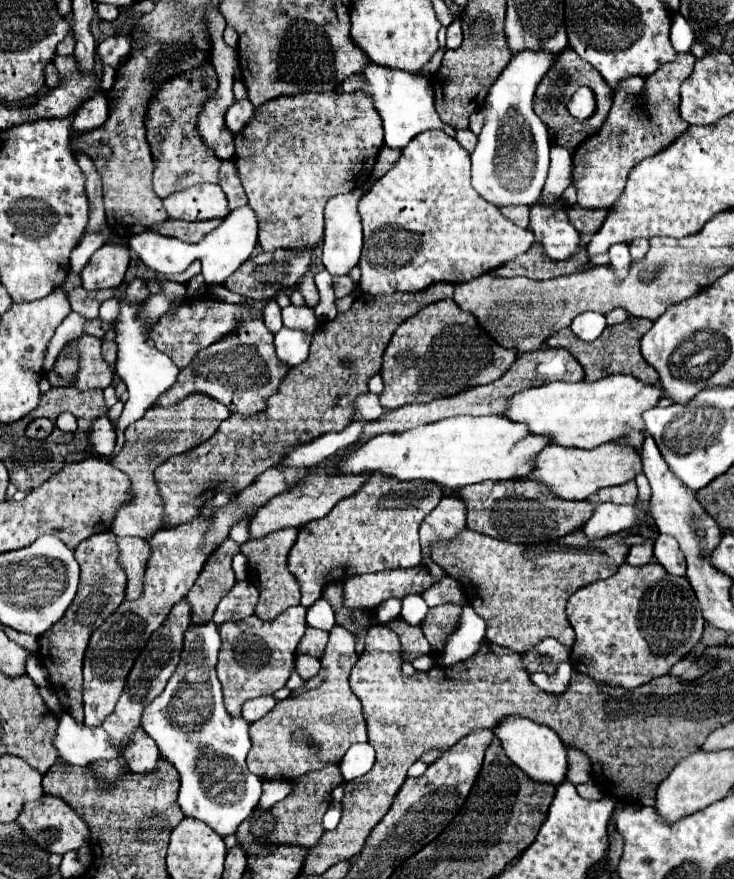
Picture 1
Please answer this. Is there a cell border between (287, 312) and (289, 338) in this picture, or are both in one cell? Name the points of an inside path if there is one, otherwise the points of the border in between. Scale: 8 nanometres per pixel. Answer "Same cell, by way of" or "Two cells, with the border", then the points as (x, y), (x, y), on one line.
Two cells, with the border (283, 326), (290, 327), (290, 329), (301, 329), (302, 331), (309, 331), (313, 334)

